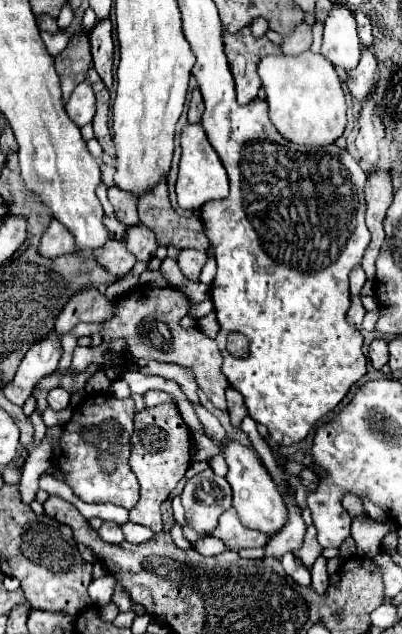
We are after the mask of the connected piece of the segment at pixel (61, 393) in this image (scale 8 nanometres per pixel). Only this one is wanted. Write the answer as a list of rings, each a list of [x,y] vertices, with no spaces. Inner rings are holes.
[[[55,387],[49,391],[47,395],[48,406],[55,411],[62,410],[69,405],[69,399],[71,399],[71,393],[61,389],[61,387]]]

